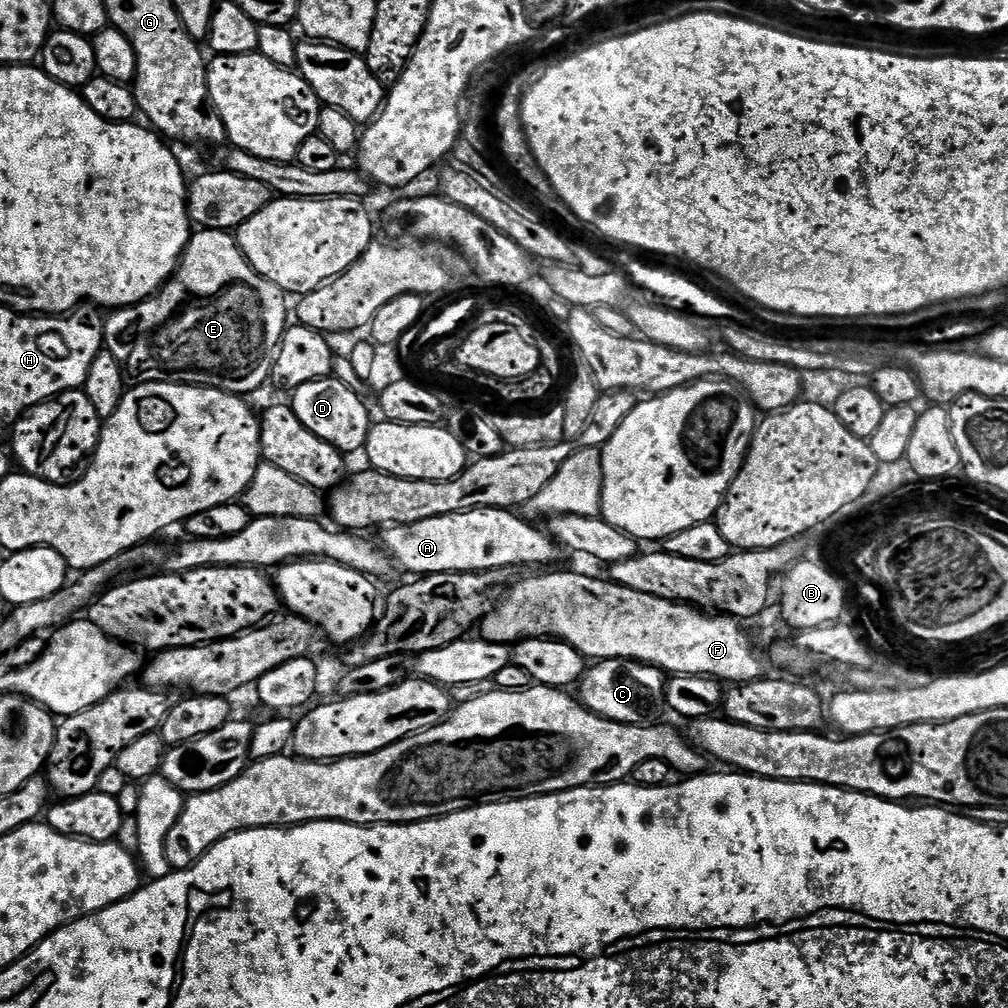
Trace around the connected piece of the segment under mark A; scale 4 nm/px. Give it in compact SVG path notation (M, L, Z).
M479 508L478 510L470 510L462 514L442 514L442 518L426 518L426 522L414 522L413 524L394 524L383 529L384 541L382 547L397 565L400 564L408 572L413 572L413 577L419 578L429 576L430 574L442 574L443 572L495 572L497 570L505 570L504 568L516 568L519 564L544 564L540 566L556 566L560 560L562 547L559 541L553 539L547 531L535 528L532 524L527 524L515 511L506 508Z

